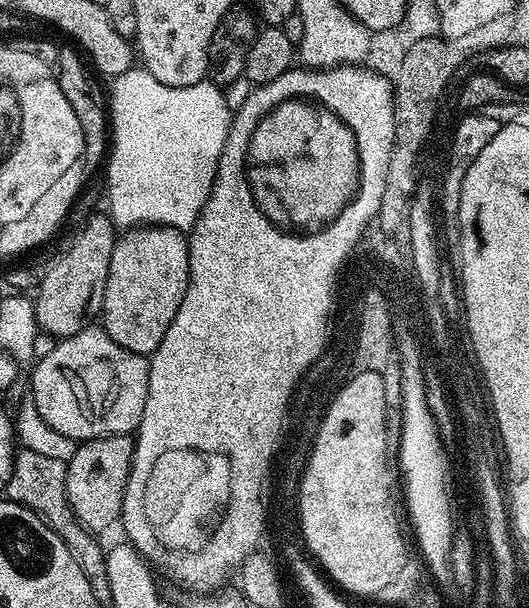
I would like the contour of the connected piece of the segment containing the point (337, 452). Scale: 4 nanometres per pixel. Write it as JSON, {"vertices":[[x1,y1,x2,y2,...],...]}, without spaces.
{"vertices":[[356,371,331,397,319,421,297,495,298,526,307,527,311,555,340,589,372,592,371,584,387,584,387,576,393,576,393,564,403,552,403,547,395,544,393,513,387,512,387,486,393,480,387,469,385,382,381,373]]}

